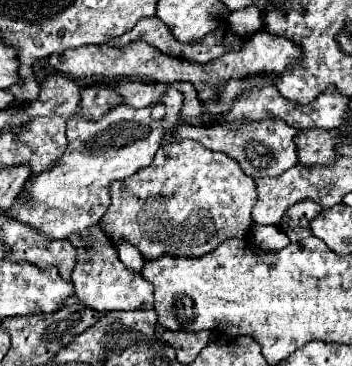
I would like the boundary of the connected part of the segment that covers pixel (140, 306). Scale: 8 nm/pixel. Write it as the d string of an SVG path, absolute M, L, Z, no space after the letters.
M89 226L87 230L81 230L79 234L71 234L67 238L77 248L77 264L71 274L75 296L97 312L111 312L111 310L151 310L154 308L154 287L147 282L141 274L131 274L117 256L117 250L107 238L103 236L103 230L99 226Z

